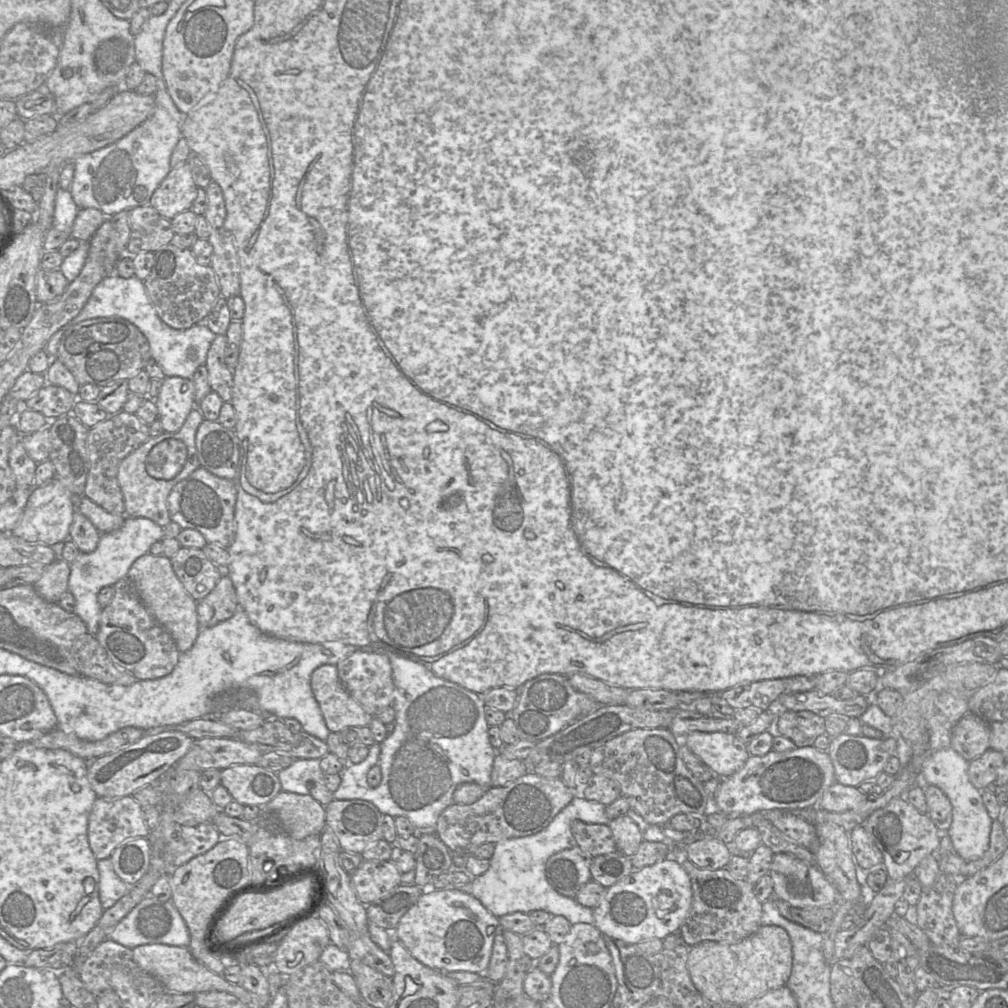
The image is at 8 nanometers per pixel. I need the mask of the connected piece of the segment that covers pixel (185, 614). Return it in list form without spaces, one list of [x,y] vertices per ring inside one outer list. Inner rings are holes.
[[[147,553],[134,561],[128,571],[128,578],[148,611],[169,631],[180,653],[188,651],[201,630],[197,616],[197,601],[191,597],[176,576],[171,560],[163,555]]]

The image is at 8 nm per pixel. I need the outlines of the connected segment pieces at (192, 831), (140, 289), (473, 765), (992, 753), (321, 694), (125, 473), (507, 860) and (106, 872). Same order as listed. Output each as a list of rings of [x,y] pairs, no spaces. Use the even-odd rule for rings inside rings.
[[[212,822],[196,826],[180,826],[180,835],[186,844],[186,850],[174,859],[173,868],[207,852],[221,839],[220,833]]]
[[[112,273],[96,285],[80,313],[51,336],[45,347],[47,354],[56,357],[60,339],[67,329],[81,321],[97,317],[121,317],[134,324],[147,338],[152,359],[158,363],[166,377],[192,379],[197,367],[205,364],[208,350],[216,336],[204,322],[198,322],[187,329],[168,326],[156,313],[143,281],[135,275],[123,278]]]
[[[383,651],[383,653],[386,654],[386,656],[389,658],[391,662],[392,671],[393,671],[393,681],[395,686],[394,702],[392,704],[392,707],[395,709],[396,719],[395,719],[395,727],[393,732],[388,734],[388,736],[383,742],[381,743],[376,742],[372,746],[370,746],[368,756],[364,761],[357,764],[346,765],[346,767],[343,769],[341,773],[340,786],[333,793],[329,791],[326,785],[324,784],[324,779],[323,779],[324,772],[320,768],[320,763],[319,763],[320,759],[294,759],[293,763],[290,766],[279,771],[276,774],[280,780],[281,789],[283,791],[293,792],[302,795],[310,795],[312,798],[314,798],[323,806],[328,805],[334,799],[335,800],[353,800],[353,799],[366,800],[373,803],[378,808],[378,810],[384,815],[388,814],[392,817],[405,816],[416,827],[417,832],[435,832],[439,815],[448,806],[453,804],[453,793],[460,784],[465,782],[472,782],[482,786],[485,789],[491,787],[491,772],[492,772],[495,757],[497,755],[497,750],[491,745],[489,740],[489,735],[488,735],[489,725],[485,717],[486,705],[484,704],[482,695],[477,694],[471,690],[464,688],[459,684],[456,684],[445,678],[440,677],[439,675],[434,673],[429,667],[427,667],[425,664],[417,660],[413,660],[408,656],[399,654],[397,652]],[[376,764],[378,764],[381,769],[382,779],[378,786],[371,787],[367,783],[367,773],[369,769]],[[309,781],[313,782],[311,788],[308,787]]]
[[[989,749],[980,757],[969,762],[968,777],[978,790],[985,789],[995,782],[997,771],[1007,762],[999,751]]]
[[[324,664],[311,675],[311,688],[330,732],[349,727],[368,726],[372,716],[344,687],[337,665]]]
[[[193,408],[178,432],[164,432],[150,437],[119,465],[118,483],[124,498],[125,516],[148,518],[161,527],[171,522],[167,498],[172,488],[199,468],[196,432],[204,420],[201,411]]]
[[[576,794],[573,800],[540,832],[497,842],[490,858],[490,867],[484,874],[472,878],[467,884],[453,884],[445,887],[444,890],[457,889],[474,896],[498,918],[514,912],[528,914],[535,910],[543,910],[552,916],[565,917],[571,925],[594,924],[593,909],[581,905],[575,898],[559,894],[548,882],[545,866],[552,855],[577,846],[571,832],[572,821],[580,820],[587,824],[609,824],[611,820],[607,817],[605,808],[606,806],[602,803],[588,801],[581,794]]]
[[[111,859],[97,860],[99,872],[99,899],[104,910],[113,906],[129,890],[130,886],[115,873]]]

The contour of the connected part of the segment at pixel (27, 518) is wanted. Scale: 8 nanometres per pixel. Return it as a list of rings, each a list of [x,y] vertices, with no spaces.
[[[57,479],[39,487],[33,487],[23,515],[11,531],[11,534],[29,542],[41,543],[48,546],[65,541],[69,538],[69,529],[73,521],[75,507],[72,503],[72,494]]]

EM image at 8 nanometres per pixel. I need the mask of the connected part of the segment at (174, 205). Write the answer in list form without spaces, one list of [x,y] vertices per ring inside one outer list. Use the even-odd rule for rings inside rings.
[[[188,162],[175,168],[171,168],[167,176],[153,192],[149,205],[153,207],[161,216],[171,220],[177,214],[190,210],[198,192],[192,176],[192,171]]]

